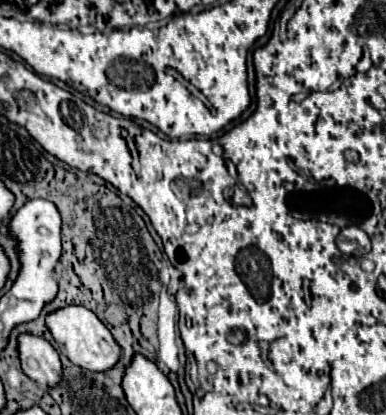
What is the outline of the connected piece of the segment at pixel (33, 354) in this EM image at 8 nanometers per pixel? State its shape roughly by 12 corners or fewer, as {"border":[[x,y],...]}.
{"border":[[20,334],[24,374],[42,386],[60,382],[62,364],[46,338]]}

